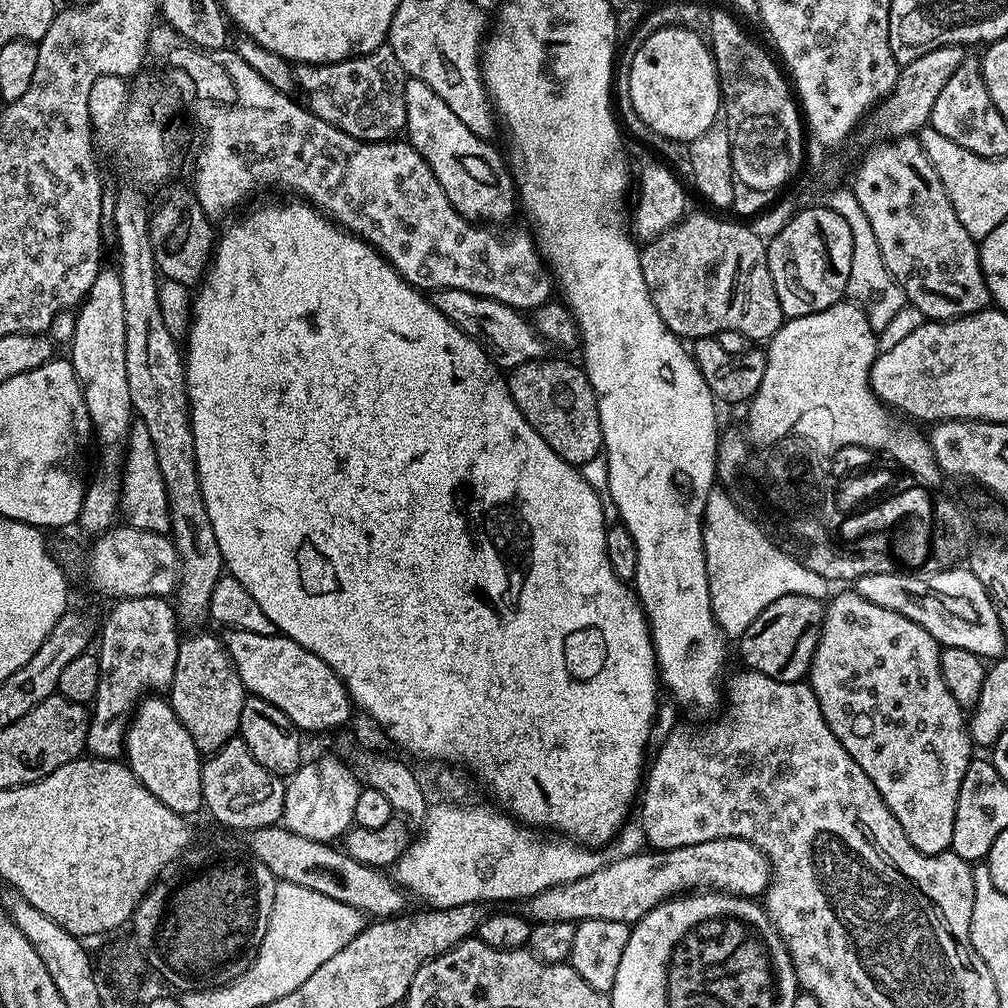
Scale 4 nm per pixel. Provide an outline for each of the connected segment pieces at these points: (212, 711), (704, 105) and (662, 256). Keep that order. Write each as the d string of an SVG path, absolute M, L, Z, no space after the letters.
M193 631L193 636L185 635L180 641L170 703L178 722L186 726L186 734L194 738L196 749L201 754L211 754L239 733L246 689L232 665L225 641L204 631Z
M673 26L659 28L639 43L632 65L626 68L628 97L634 110L638 110L638 118L642 118L650 130L666 134L666 138L690 142L698 138L698 134L706 134L721 115L722 97L716 63L705 37Z
M689 211L679 224L669 228L658 239L647 243L640 254L642 262L642 278L646 278L646 286L650 290L650 298L654 302L654 306L658 310L658 314L662 314L662 322L666 322L668 329L681 338L687 338L689 341L697 340L700 336L719 337L721 332L728 330L728 324L736 324L736 320L740 320L740 312L726 312L728 306L728 294L730 294L730 286L732 282L750 282L750 280L732 280L734 276L734 266L736 266L736 256L738 256L738 242L742 240L744 232L742 232L742 222L736 220L719 220L716 216L707 216L704 212Z

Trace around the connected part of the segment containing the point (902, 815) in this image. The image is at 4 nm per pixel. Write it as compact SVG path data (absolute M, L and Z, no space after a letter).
M855 590L840 592L827 601L824 610L824 621L820 627L820 637L818 646L814 650L812 668L809 670L806 680L811 684L814 694L818 698L818 704L822 710L822 716L834 730L834 738L842 742L846 754L866 770L866 778L874 782L878 794L890 806L890 814L898 818L898 826L910 838L910 846L914 850L922 850L922 854L936 856L940 852L949 851L952 847L954 838L954 814L958 810L958 790L962 790L962 778L966 778L966 770L974 758L974 745L972 737L968 734L965 709L961 708L958 702L954 702L954 694L946 690L946 678L942 678L942 666L940 665L941 645L934 639L929 632L922 630L918 622L910 622L910 618L902 618L902 614L894 614L894 610L886 610L886 606L878 606L875 602L870 602L867 598L862 598Z

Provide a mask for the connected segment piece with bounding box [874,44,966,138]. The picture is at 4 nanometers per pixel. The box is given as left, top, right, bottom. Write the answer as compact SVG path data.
M947 44L938 50L930 50L900 69L900 77L896 80L894 90L874 109L876 128L884 138L899 138L909 134L919 133L931 121L934 102L938 94L942 94L942 86L962 66L966 52L959 44Z

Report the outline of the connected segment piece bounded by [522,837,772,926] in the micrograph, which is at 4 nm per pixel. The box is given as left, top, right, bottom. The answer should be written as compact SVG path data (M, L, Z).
M720 837L713 841L699 842L698 845L682 846L681 849L664 851L641 850L632 856L622 856L605 863L594 874L586 874L586 878L578 878L574 882L566 882L562 886L554 886L542 890L542 894L534 894L523 901L522 915L537 924L542 922L570 922L576 924L590 918L606 918L610 922L622 922L629 926L637 924L642 917L650 914L665 900L673 896L687 893L689 890L715 890L728 892L731 896L763 897L772 883L772 864L768 855L754 842L746 842L742 838Z

